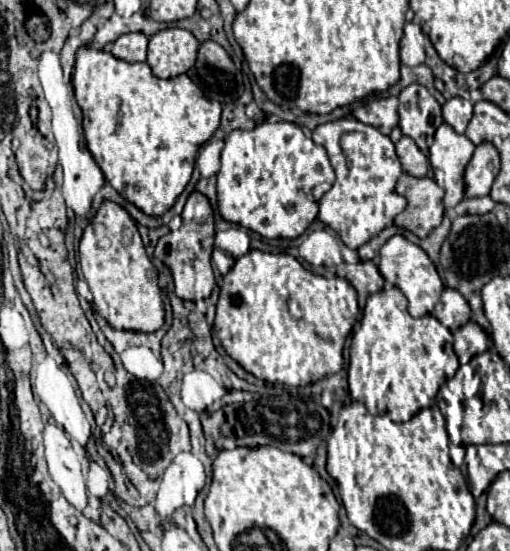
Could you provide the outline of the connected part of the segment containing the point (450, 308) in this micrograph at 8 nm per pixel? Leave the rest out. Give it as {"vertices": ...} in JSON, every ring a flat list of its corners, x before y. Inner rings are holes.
{"vertices":[[445,288,433,310,433,316,451,332,455,332,459,326,471,320,471,308,455,288]]}

